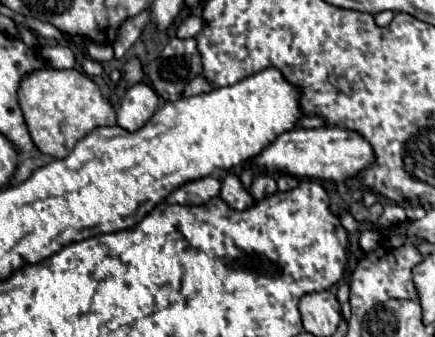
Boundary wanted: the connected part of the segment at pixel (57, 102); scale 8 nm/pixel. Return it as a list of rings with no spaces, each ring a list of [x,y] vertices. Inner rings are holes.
[[[47,66],[37,72],[27,72],[19,84],[19,104],[21,104],[23,116],[25,116],[25,122],[27,122],[27,128],[29,128],[29,134],[33,138],[35,146],[43,154],[49,154],[53,158],[65,158],[73,150],[75,140],[81,140],[83,136],[87,136],[89,132],[93,132],[99,126],[113,126],[117,122],[113,106],[101,94],[97,84],[73,68],[71,70],[55,70],[55,68]]]

